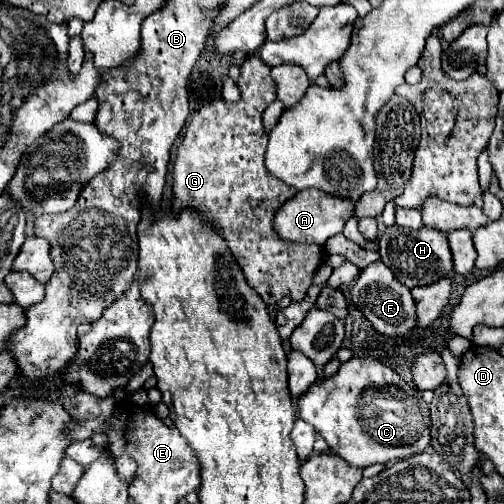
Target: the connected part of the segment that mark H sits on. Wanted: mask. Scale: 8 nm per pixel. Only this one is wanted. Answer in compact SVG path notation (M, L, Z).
M394 224L384 230L378 242L380 242L380 248L378 248L380 260L394 272L394 278L406 284L408 288L432 284L448 276L448 272L452 270L452 256L450 256L448 240L440 230L432 230L424 226L420 230L408 230Z

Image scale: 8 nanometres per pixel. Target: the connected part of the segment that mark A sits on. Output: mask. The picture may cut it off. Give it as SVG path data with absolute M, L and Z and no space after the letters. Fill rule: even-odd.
M316 188L300 190L294 198L290 198L286 204L282 204L274 218L276 234L288 242L314 242L324 244L330 236L340 234L346 220L354 214L354 204L348 200L344 202L338 196L320 192Z

